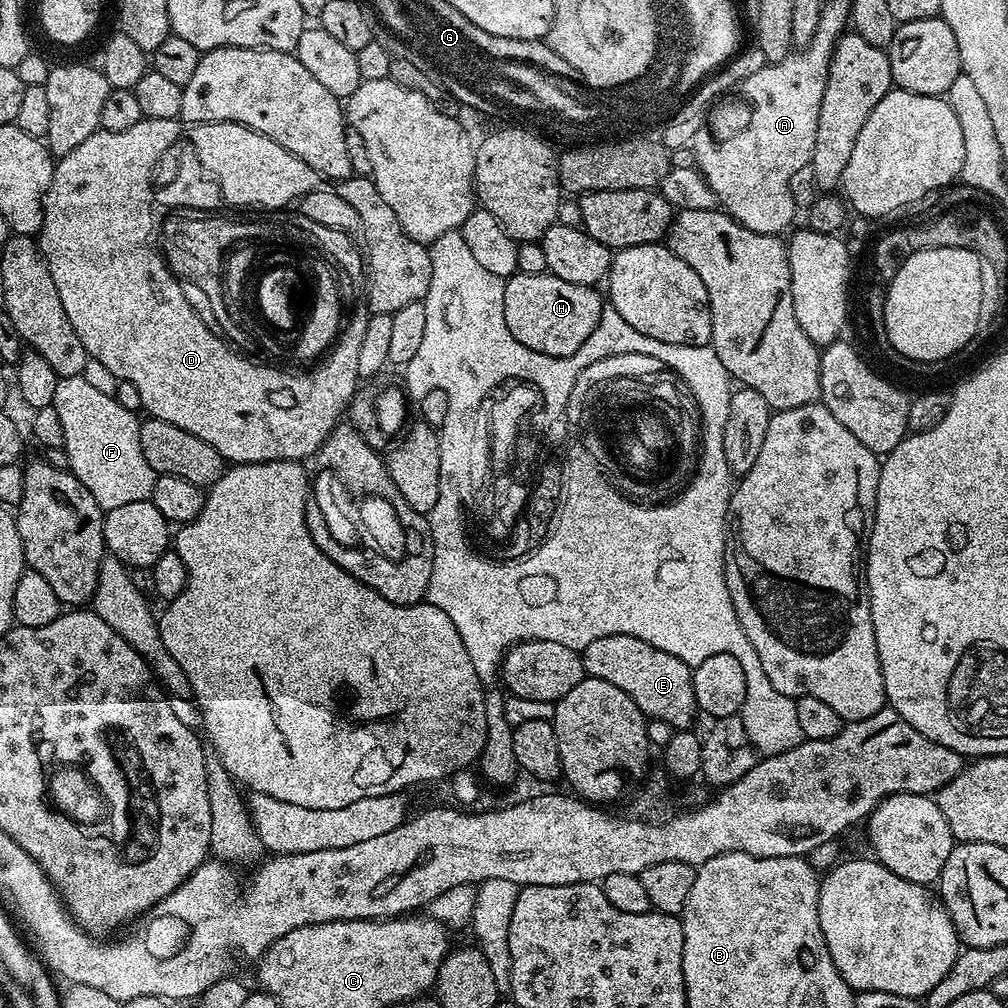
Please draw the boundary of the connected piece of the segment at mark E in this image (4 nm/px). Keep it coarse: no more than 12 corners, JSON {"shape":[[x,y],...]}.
{"shape":[[630,634],[594,638],[587,675],[648,720],[697,723],[692,668]]}

